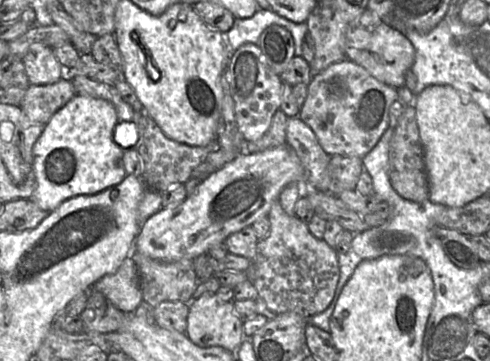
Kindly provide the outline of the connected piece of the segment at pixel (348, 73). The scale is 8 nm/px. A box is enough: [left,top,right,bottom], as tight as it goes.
[298,59,398,158]

